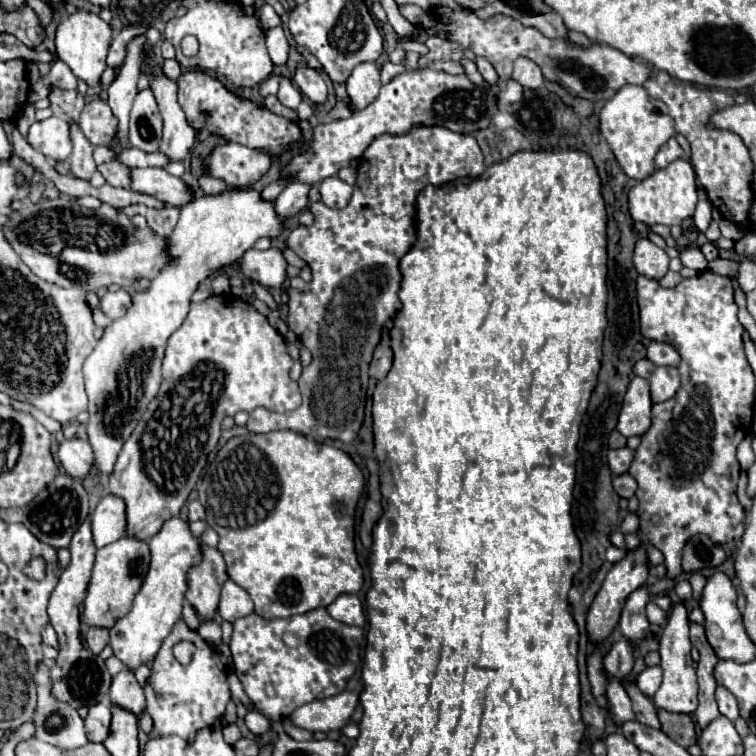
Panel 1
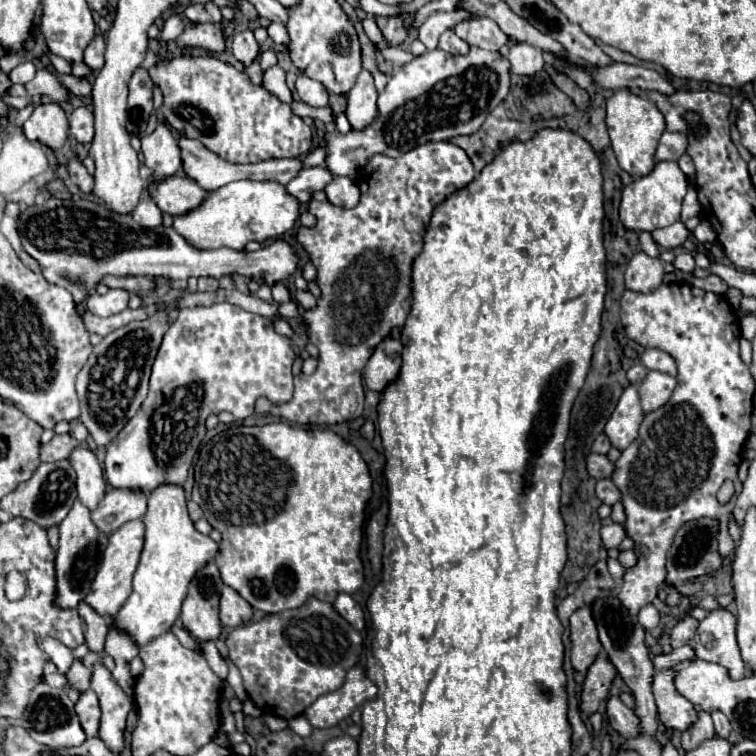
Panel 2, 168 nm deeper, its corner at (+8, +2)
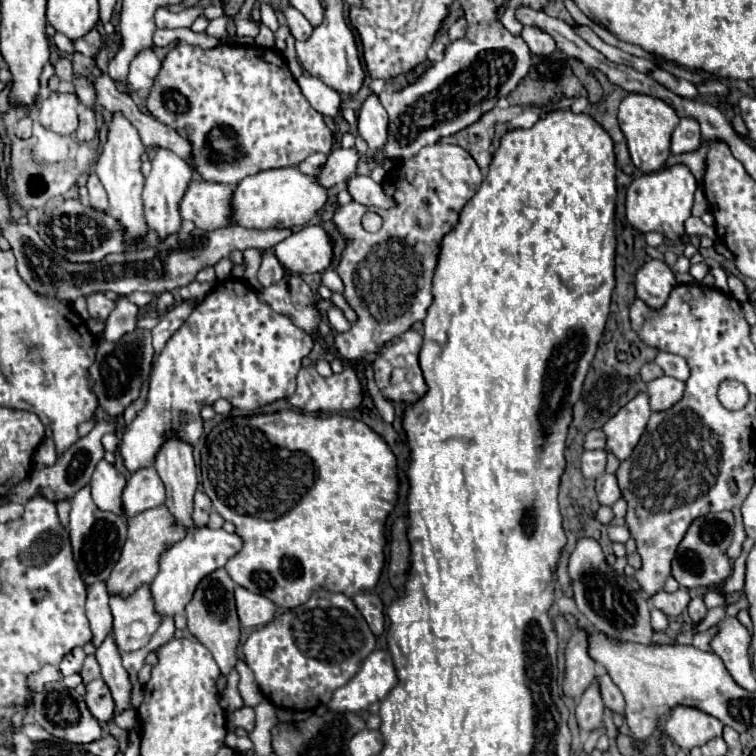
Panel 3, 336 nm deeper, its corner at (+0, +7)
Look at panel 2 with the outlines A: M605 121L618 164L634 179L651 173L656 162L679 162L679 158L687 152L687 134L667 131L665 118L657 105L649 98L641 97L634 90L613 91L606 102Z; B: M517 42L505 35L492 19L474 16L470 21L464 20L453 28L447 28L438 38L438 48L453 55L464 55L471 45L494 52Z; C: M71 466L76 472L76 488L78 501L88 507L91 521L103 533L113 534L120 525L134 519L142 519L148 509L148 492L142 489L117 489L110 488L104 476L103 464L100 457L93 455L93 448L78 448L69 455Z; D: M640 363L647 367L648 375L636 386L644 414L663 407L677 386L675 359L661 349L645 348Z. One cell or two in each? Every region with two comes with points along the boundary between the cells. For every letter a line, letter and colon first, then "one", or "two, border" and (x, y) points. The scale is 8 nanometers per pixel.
A: two, border (666, 130), (658, 139), (654, 153), (656, 161)
B: two, border (451, 29), (461, 38), (469, 46)
C: two, border (109, 487), (104, 492), (102, 499), (90, 510)
D: two, border (648, 370), (659, 370), (675, 377)

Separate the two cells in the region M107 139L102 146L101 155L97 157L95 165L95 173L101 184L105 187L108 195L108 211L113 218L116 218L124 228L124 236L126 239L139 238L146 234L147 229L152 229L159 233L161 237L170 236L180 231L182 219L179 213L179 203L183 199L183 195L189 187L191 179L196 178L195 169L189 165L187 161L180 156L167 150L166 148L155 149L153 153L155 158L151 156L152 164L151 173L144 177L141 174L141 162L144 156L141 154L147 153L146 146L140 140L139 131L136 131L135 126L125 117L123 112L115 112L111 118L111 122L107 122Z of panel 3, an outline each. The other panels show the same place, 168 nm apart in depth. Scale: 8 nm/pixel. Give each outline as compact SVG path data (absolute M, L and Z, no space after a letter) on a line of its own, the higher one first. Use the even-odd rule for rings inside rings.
M115 112L111 122L107 122L107 139L102 146L101 155L97 157L95 173L108 195L108 211L124 228L126 239L139 238L146 234L147 223L144 218L142 192L144 176L141 174L141 162L147 153L146 146L140 140L139 131L125 117L123 112Z
M166 148L155 149L151 156L151 173L144 177L144 190L142 200L144 204L144 218L148 229L156 231L161 237L170 236L180 231L182 219L179 213L179 203L189 187L191 179L196 178L195 169L180 156Z

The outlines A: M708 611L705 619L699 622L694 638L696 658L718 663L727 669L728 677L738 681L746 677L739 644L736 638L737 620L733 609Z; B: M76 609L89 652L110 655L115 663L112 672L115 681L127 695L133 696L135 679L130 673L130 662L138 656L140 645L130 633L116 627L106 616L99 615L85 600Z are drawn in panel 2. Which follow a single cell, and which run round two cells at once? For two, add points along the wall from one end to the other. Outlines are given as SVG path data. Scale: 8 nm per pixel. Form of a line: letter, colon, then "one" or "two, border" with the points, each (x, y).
A: one
B: two, border (109, 619), (106, 636), (103, 653)

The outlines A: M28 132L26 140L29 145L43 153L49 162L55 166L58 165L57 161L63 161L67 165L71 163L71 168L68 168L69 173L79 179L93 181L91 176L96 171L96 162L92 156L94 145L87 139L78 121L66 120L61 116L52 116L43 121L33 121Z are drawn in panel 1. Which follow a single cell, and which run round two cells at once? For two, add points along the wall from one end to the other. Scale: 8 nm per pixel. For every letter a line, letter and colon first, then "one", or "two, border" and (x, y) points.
A: two, border (68, 120), (71, 150), (66, 160), (67, 162)

